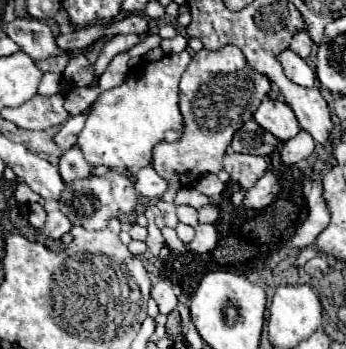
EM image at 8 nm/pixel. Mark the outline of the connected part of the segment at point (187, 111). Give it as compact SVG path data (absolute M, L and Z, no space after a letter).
M228 44L220 50L202 48L194 54L180 80L184 136L174 144L162 142L154 148L154 170L170 184L170 190L162 196L162 200L172 202L182 186L190 186L200 176L218 174L222 170L222 156L232 142L234 132L252 118L252 104L256 102L258 106L268 92L270 80L246 62L238 46Z

